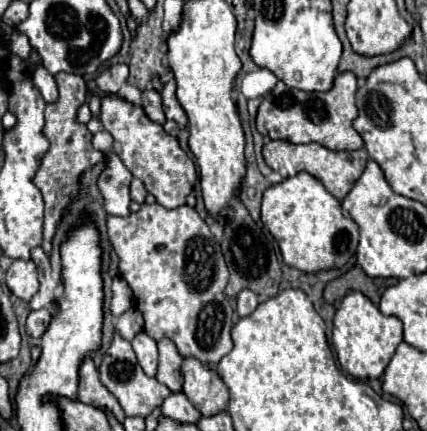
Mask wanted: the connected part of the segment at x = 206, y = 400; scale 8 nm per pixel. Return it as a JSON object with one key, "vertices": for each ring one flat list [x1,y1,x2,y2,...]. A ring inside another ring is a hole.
{"vertices":[[186,356,182,362,184,394,200,410,200,414,216,414,226,410,230,390,214,368,208,368,194,356]]}

